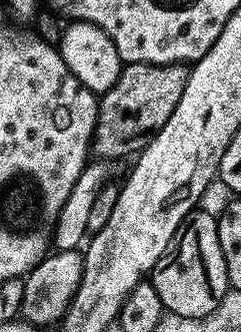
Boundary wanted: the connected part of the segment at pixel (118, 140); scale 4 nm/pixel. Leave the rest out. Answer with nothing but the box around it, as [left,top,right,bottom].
[91,63,189,161]

